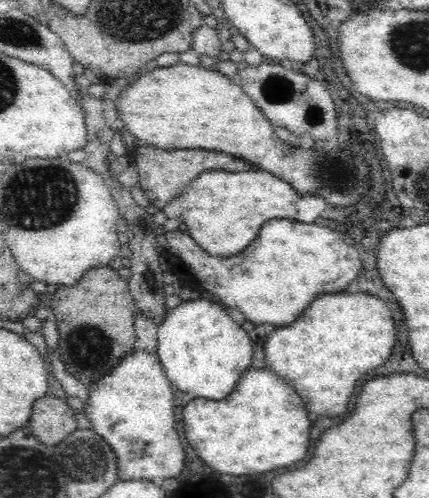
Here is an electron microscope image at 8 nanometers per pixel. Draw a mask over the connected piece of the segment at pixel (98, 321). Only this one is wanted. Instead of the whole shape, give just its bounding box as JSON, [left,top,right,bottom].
[50,265,135,386]

